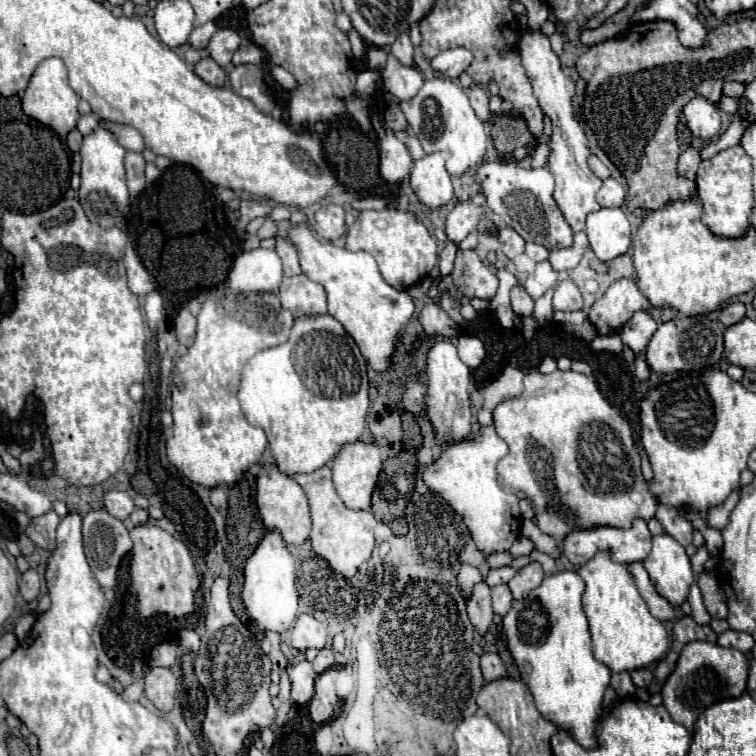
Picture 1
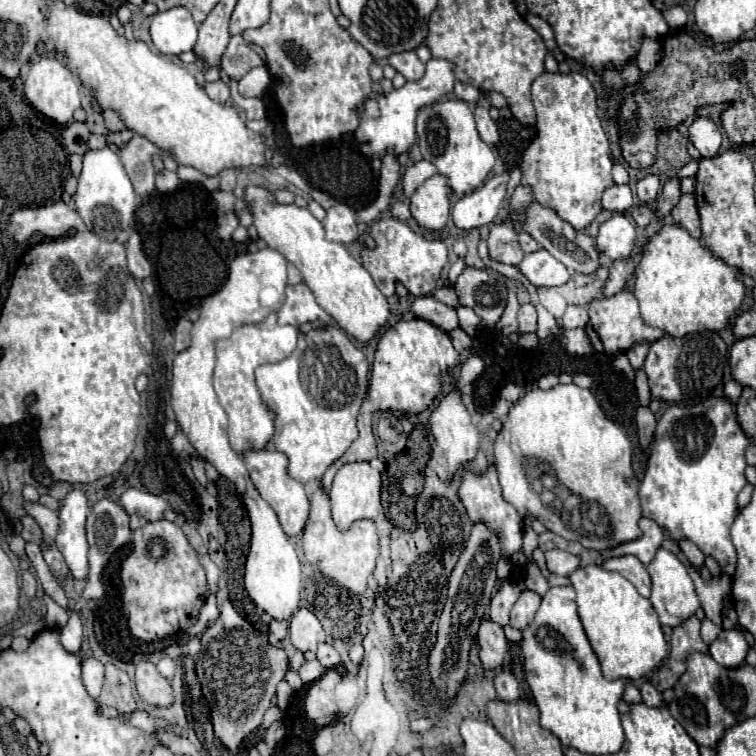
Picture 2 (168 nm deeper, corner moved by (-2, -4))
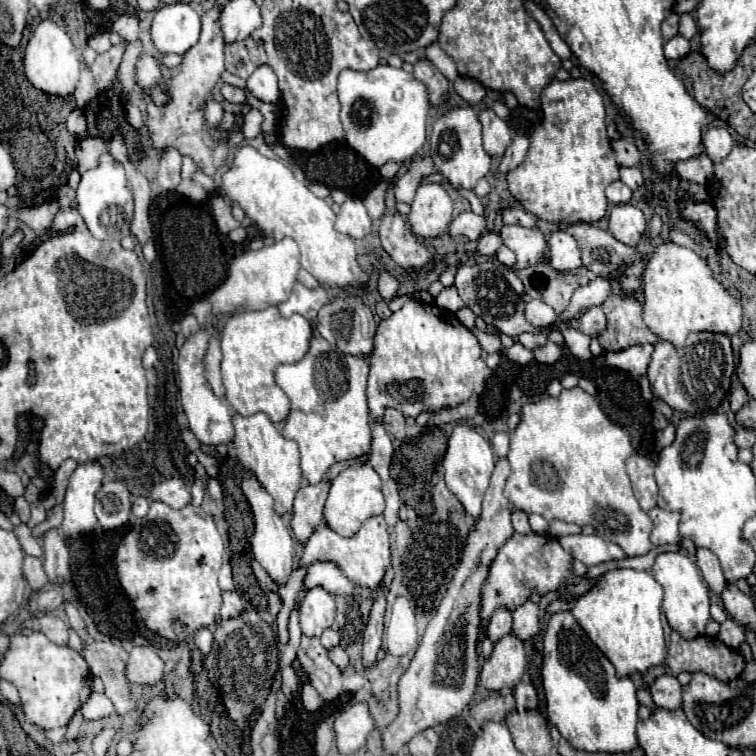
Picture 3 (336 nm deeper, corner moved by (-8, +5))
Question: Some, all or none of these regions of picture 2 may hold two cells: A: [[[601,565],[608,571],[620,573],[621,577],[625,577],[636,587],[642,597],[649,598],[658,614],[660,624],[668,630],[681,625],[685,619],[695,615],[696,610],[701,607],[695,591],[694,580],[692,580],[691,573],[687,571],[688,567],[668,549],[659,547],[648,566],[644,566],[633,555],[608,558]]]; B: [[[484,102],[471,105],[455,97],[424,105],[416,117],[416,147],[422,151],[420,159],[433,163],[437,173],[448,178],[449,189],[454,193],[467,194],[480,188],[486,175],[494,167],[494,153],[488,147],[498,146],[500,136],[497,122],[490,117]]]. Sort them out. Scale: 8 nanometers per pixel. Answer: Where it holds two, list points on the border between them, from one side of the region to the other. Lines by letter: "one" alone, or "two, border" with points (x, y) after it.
A: two, border (647, 566), (646, 569), (651, 578), (649, 597)
B: two, border (473, 106), (472, 112), (475, 129), (488, 144)

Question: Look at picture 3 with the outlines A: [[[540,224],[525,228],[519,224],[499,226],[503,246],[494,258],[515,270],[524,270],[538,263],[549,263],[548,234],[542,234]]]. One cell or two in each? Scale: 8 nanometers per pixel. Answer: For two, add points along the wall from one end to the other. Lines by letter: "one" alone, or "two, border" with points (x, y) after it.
A: two, border (503, 245), (515, 256), (513, 267)

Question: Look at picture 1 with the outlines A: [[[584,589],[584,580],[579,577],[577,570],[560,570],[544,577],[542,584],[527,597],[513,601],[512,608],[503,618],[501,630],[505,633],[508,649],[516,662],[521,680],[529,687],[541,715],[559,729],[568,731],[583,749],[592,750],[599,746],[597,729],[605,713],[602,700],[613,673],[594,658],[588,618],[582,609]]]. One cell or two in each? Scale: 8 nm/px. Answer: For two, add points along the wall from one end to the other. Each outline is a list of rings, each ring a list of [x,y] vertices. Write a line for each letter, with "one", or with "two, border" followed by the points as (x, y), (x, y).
A: one

